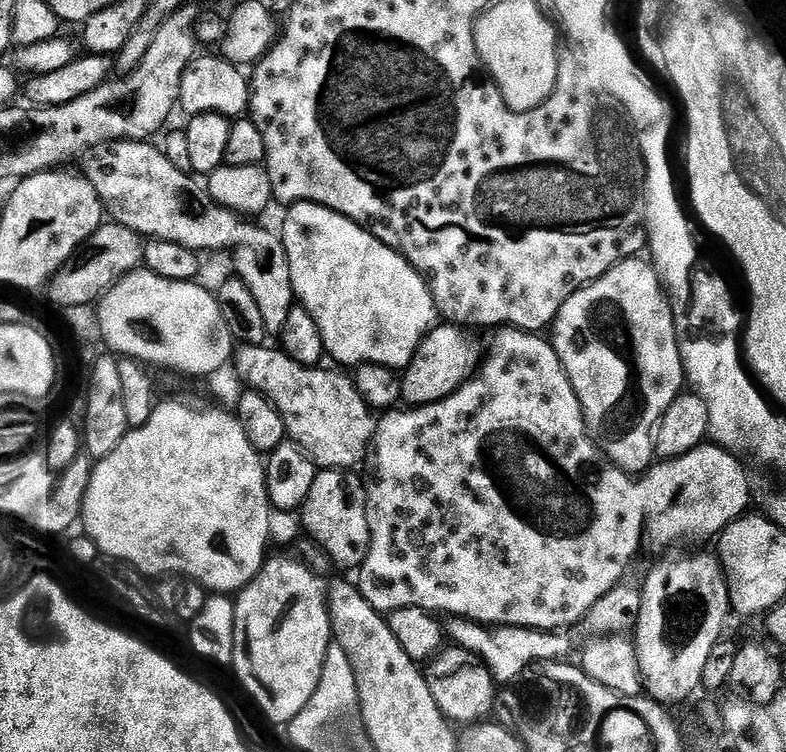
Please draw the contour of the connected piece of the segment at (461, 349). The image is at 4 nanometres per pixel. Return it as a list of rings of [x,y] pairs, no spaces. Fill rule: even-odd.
[[[444,322],[433,327],[420,343],[416,357],[403,369],[403,399],[412,406],[433,404],[454,395],[463,384],[473,379],[486,356],[485,345],[480,345],[480,340],[476,336],[479,335],[475,331],[458,324]]]

